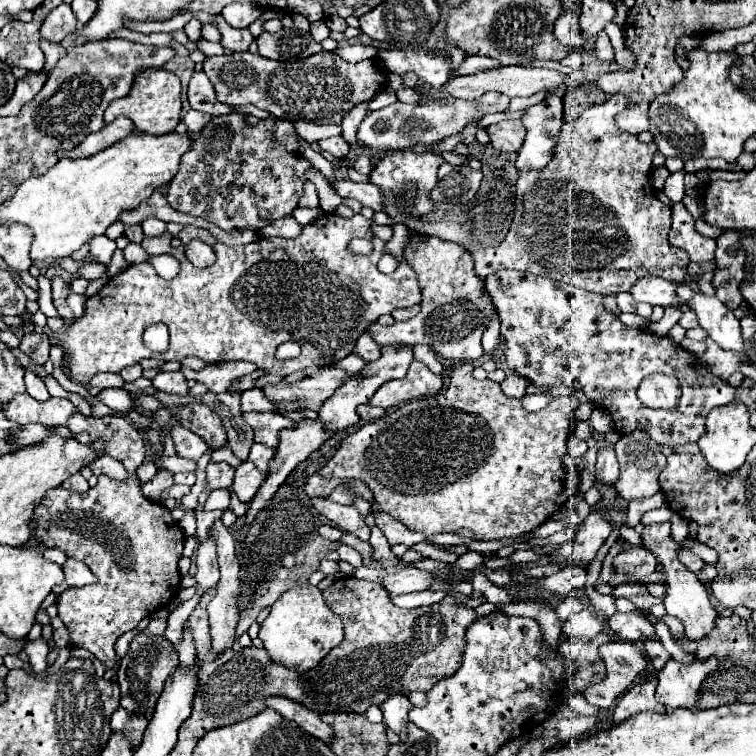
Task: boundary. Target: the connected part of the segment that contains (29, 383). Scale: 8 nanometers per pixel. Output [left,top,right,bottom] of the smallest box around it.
[26,371,50,401]

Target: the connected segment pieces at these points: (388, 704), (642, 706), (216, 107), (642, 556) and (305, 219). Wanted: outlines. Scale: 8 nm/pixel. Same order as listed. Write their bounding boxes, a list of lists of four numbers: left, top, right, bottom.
[[382,695,412,741],[612,679,665,723],[188,71,232,115],[612,545,658,585],[292,207,322,225]]

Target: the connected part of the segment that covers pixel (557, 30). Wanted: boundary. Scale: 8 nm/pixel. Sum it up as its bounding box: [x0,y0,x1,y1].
[554,11,586,51]

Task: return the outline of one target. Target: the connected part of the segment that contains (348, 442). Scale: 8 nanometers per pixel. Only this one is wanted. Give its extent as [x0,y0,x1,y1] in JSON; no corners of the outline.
[318,363,578,541]

